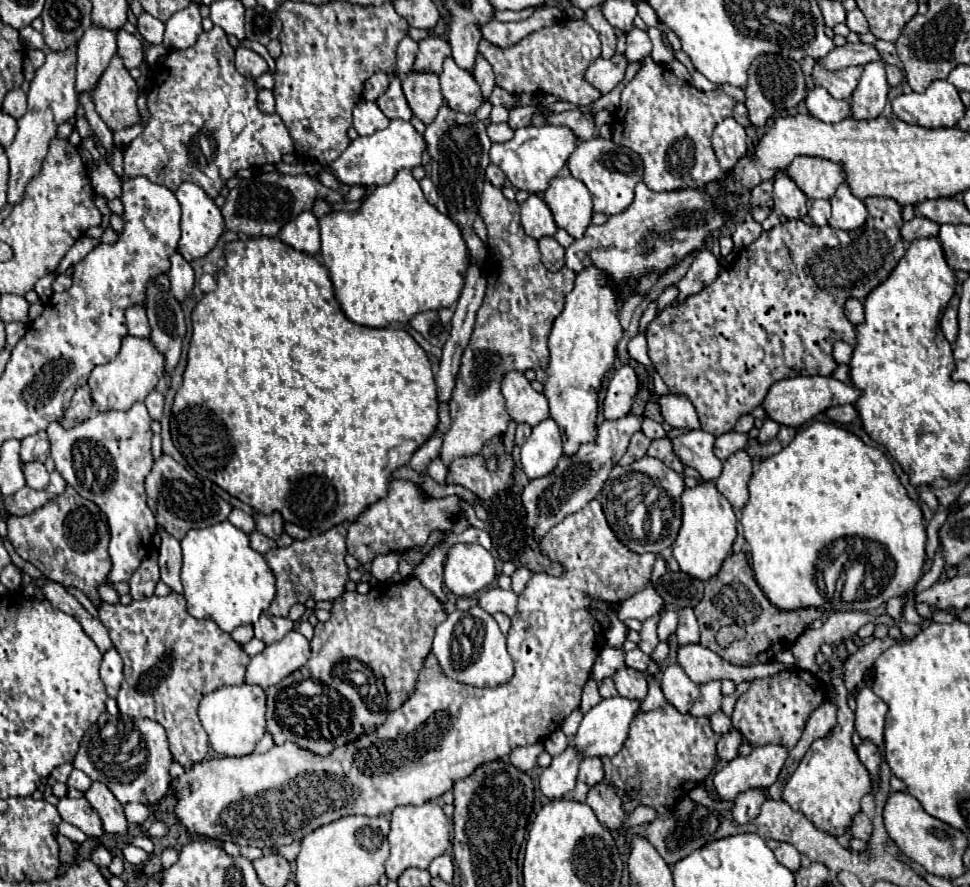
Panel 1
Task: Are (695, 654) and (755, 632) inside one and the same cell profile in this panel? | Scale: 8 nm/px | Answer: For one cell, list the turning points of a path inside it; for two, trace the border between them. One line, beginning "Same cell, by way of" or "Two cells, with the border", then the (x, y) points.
Two cells, with the border (699, 643), (718, 654), (722, 660), (739, 667), (752, 667), (761, 663), (770, 663), (774, 660)

